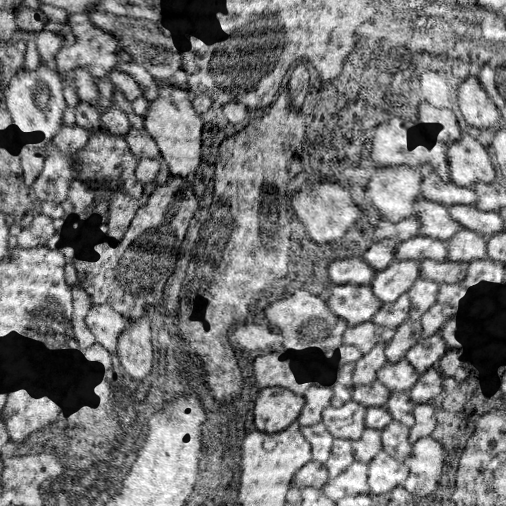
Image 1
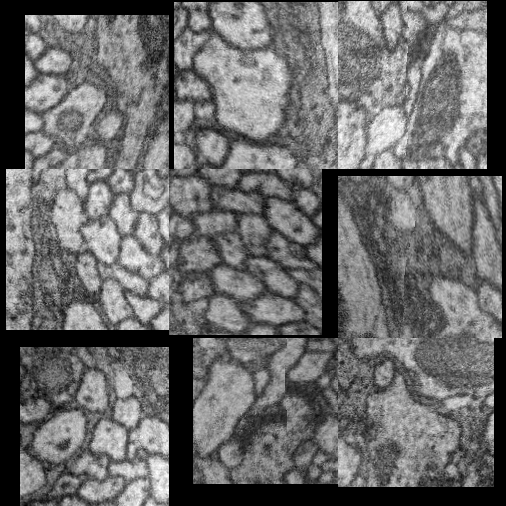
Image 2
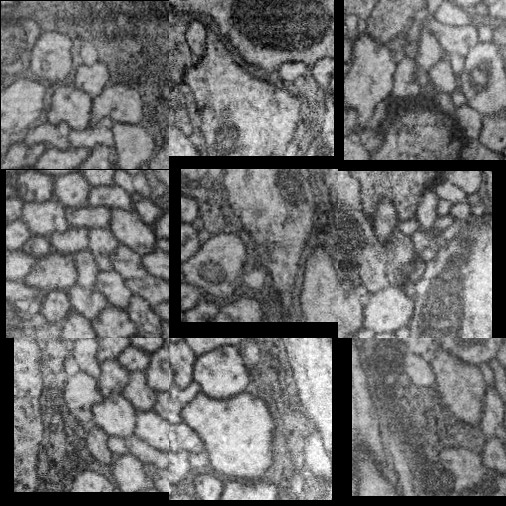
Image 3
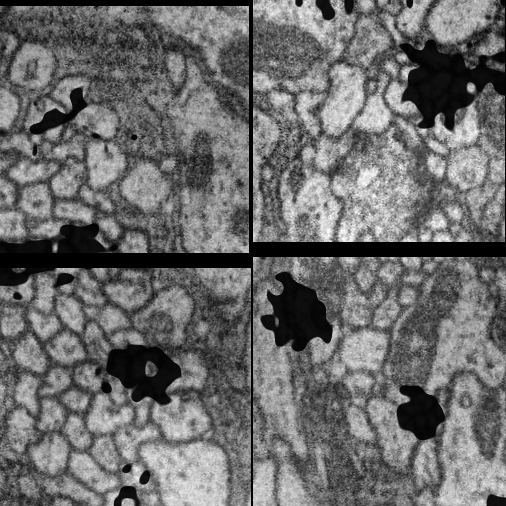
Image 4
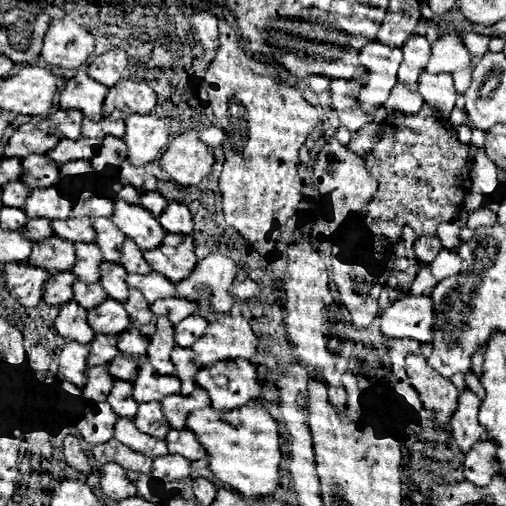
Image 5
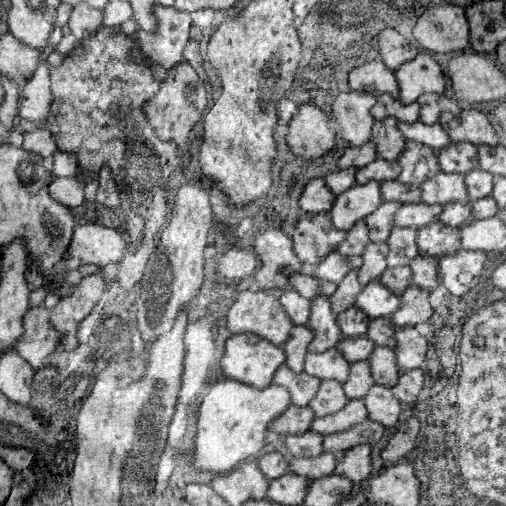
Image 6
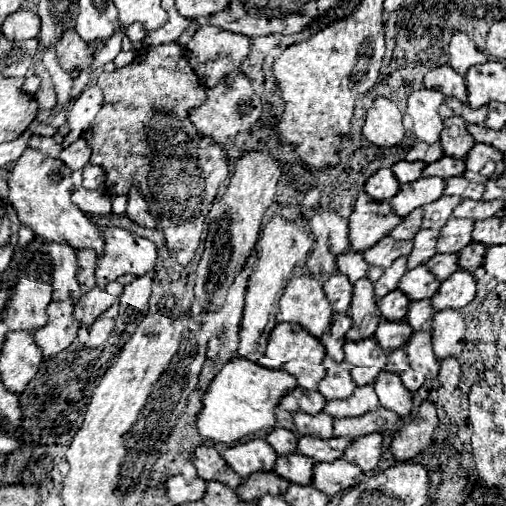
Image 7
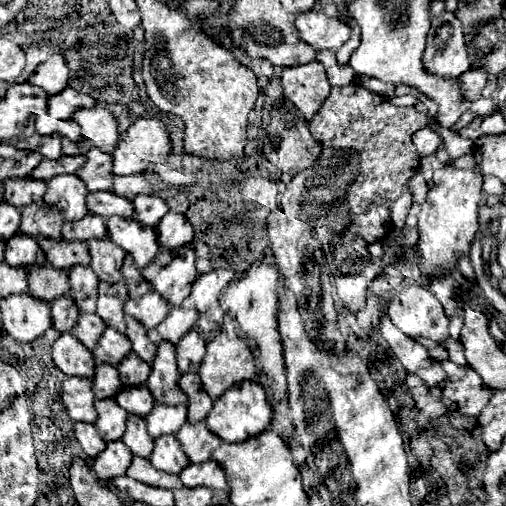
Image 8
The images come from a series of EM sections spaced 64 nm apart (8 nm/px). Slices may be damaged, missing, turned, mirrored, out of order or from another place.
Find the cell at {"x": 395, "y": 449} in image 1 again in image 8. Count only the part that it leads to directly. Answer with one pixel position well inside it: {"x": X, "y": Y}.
{"x": 112, "y": 419}

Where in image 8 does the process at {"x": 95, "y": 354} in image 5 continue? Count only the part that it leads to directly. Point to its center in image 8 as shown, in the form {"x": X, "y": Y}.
{"x": 107, "y": 381}

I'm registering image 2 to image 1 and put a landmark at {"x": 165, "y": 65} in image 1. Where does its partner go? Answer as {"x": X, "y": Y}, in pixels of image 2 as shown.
{"x": 242, "y": 351}

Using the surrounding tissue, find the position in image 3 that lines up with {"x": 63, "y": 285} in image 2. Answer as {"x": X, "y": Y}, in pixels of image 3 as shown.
{"x": 68, "y": 457}

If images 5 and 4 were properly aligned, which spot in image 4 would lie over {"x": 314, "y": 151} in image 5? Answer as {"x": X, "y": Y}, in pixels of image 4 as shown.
{"x": 280, "y": 162}

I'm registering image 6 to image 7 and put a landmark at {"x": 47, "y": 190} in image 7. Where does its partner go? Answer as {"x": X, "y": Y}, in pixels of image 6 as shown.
{"x": 19, "y": 180}

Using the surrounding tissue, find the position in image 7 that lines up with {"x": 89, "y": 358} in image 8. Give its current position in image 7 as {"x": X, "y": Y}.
{"x": 435, "y": 290}

